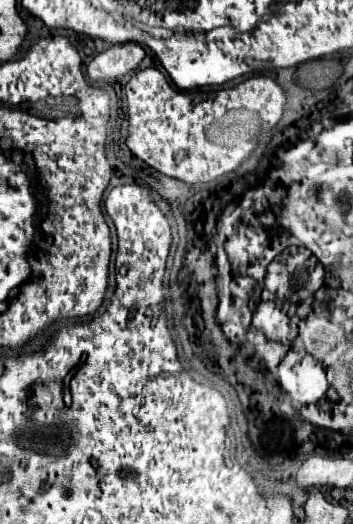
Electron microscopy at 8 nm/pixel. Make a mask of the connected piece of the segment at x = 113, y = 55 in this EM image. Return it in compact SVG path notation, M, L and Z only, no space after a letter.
M137 43L111 45L87 65L87 75L91 81L121 79L123 75L135 71L143 61L143 57L145 57L145 51Z

